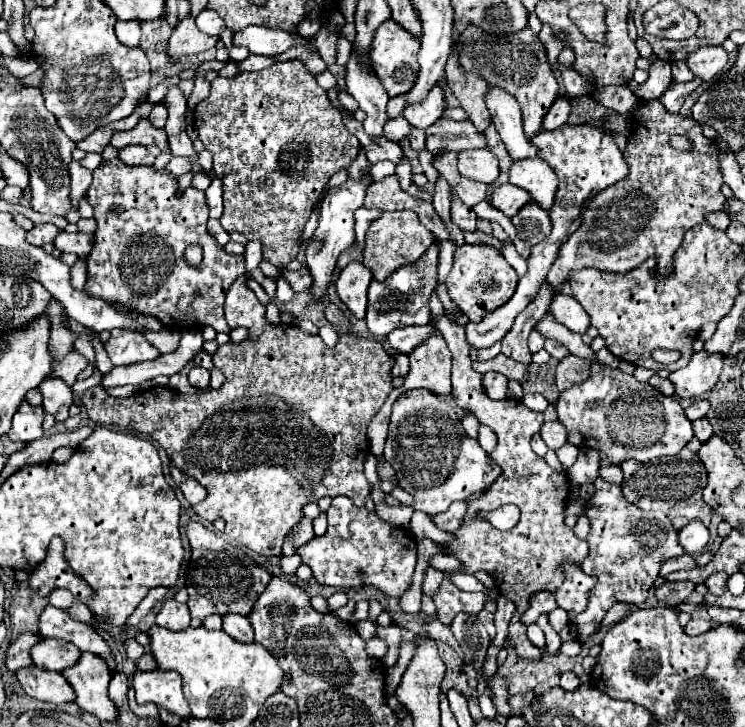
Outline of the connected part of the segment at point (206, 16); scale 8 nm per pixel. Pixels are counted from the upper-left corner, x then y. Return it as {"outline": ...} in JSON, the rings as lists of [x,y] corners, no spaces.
{"outline":[[[204,9],[204,11],[196,17],[196,25],[198,25],[200,31],[204,31],[204,33],[208,33],[208,35],[212,35],[212,37],[218,37],[218,39],[222,37],[224,31],[236,33],[236,31],[230,29],[214,11],[208,11],[208,9]]]}

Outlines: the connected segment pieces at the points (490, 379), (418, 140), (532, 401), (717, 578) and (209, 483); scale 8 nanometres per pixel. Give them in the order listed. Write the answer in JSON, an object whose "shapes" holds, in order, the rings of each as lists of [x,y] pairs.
{"shapes":[[[[486,373],[482,379],[482,385],[490,399],[506,399],[508,379],[502,377],[502,373]]],[[[412,127],[412,133],[410,133],[410,145],[414,151],[424,151],[426,149],[426,135],[422,129],[414,129]]],[[[539,393],[525,394],[521,401],[530,410],[536,412],[543,412],[548,406],[548,401]]],[[[712,573],[704,585],[710,589],[710,593],[714,595],[722,595],[726,591],[726,581],[728,581],[728,575],[726,573]]],[[[240,277],[240,281],[236,281],[228,295],[226,295],[226,303],[224,303],[224,309],[226,309],[226,321],[228,325],[234,329],[234,327],[248,327],[248,333],[252,337],[252,341],[244,341],[244,343],[226,343],[226,345],[220,345],[218,351],[214,353],[214,365],[226,375],[226,383],[220,387],[220,389],[214,389],[202,397],[198,395],[184,395],[184,393],[178,393],[178,391],[172,391],[170,387],[150,387],[146,391],[138,391],[136,395],[128,397],[128,399],[114,399],[110,395],[104,393],[104,389],[100,385],[96,387],[90,387],[88,391],[84,391],[82,395],[82,405],[86,407],[88,411],[88,417],[94,421],[94,423],[100,423],[100,425],[118,425],[118,427],[124,427],[124,429],[132,429],[132,431],[140,431],[144,435],[150,435],[154,437],[162,447],[164,451],[170,455],[172,463],[182,471],[186,473],[188,477],[196,479],[200,485],[206,487],[208,491],[208,497],[194,505],[194,511],[196,515],[200,515],[202,519],[206,521],[216,521],[218,517],[222,517],[226,521],[226,535],[230,535],[232,539],[236,539],[238,543],[246,545],[248,549],[256,551],[258,555],[264,555],[264,557],[278,557],[280,551],[282,551],[282,541],[284,537],[290,533],[290,529],[294,525],[298,525],[298,521],[304,517],[302,513],[302,507],[306,507],[308,503],[318,503],[320,497],[324,495],[330,495],[330,497],[338,497],[338,495],[346,495],[348,499],[352,499],[354,505],[360,505],[364,507],[366,505],[366,499],[370,495],[370,483],[368,479],[364,477],[364,461],[370,453],[370,447],[368,447],[368,437],[366,437],[366,431],[368,431],[368,423],[372,421],[372,417],[380,411],[380,407],[386,403],[390,391],[394,389],[392,387],[392,377],[390,377],[390,355],[382,349],[380,343],[376,341],[366,341],[366,339],[360,339],[356,337],[354,333],[344,333],[342,337],[338,337],[338,349],[330,349],[324,345],[324,341],[316,335],[308,335],[304,331],[300,331],[296,325],[286,325],[286,323],[278,323],[278,325],[270,325],[266,323],[264,319],[264,305],[256,299],[254,291],[248,289],[244,285],[244,277]]]]}

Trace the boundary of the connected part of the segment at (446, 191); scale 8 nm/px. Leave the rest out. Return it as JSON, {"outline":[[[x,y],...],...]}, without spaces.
{"outline":[[[438,177],[438,181],[434,183],[432,205],[434,205],[436,213],[442,217],[442,221],[446,221],[446,225],[450,225],[450,185],[448,185],[446,177]]]}

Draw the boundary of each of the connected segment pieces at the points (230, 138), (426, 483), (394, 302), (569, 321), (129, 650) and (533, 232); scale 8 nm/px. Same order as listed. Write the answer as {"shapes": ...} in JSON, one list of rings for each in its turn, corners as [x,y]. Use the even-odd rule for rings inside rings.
{"shapes":[[[[278,61],[262,71],[244,71],[234,79],[216,77],[208,99],[194,109],[194,125],[200,141],[214,157],[214,175],[224,185],[222,227],[264,243],[264,259],[276,267],[286,267],[296,259],[302,245],[302,231],[326,185],[342,167],[358,155],[358,139],[342,123],[342,115],[326,97],[302,61]]],[[[412,389],[396,399],[388,431],[392,435],[386,437],[384,459],[396,471],[398,485],[414,495],[414,509],[428,515],[442,513],[450,503],[486,491],[502,473],[478,441],[462,433],[462,421],[452,403],[428,389]]],[[[432,243],[416,263],[402,265],[402,269],[396,269],[384,283],[370,283],[366,323],[372,335],[386,335],[398,327],[430,323],[430,295],[438,285],[438,253],[440,245]]],[[[558,293],[552,301],[550,313],[554,315],[554,319],[558,323],[562,323],[564,327],[568,327],[574,333],[584,335],[590,327],[590,315],[586,313],[586,309],[570,295],[562,295]]],[[[128,639],[128,641],[124,643],[124,649],[126,649],[126,655],[128,655],[134,663],[144,655],[144,647],[142,647],[136,639]]],[[[536,203],[526,205],[526,209],[520,209],[520,213],[512,217],[512,223],[518,231],[518,237],[528,241],[530,245],[544,241],[550,235],[550,229],[552,229],[548,211],[544,211]]]]}

